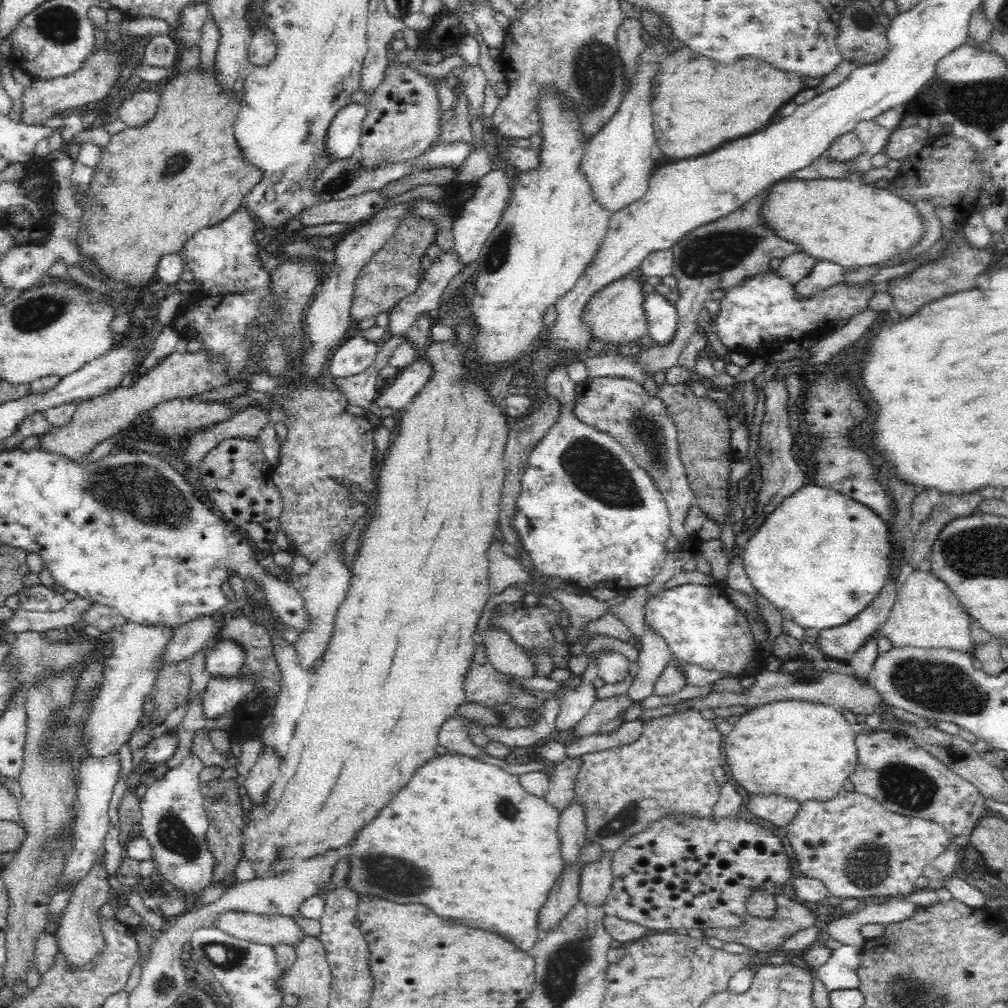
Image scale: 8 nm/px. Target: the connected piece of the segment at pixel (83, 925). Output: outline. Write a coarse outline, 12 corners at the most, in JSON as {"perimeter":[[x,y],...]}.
{"perimeter":[[104,843],[75,886],[54,934],[74,963],[103,942],[99,908],[109,903]]}

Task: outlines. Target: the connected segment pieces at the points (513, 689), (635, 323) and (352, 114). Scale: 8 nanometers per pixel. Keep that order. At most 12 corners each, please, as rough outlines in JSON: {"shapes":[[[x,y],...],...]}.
{"shapes":[[[478,644],[465,678],[467,702],[513,704],[544,702],[504,678]],[[639,272],[608,283],[583,318],[599,346],[645,339]],[[342,108],[324,140],[331,161],[350,158],[361,140],[366,108]]]}

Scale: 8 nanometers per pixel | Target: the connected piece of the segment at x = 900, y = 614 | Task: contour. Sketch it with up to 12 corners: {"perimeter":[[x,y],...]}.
{"perimeter":[[930,571],[909,574],[880,633],[971,652],[970,617]]}

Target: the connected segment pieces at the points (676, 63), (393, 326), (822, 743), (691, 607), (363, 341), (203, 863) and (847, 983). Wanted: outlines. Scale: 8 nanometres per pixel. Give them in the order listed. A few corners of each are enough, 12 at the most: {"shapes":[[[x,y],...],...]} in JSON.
{"shapes":[[[680,44],[654,79],[655,145],[708,154],[762,131],[805,79]],[[454,251],[442,253],[419,287],[389,310],[388,335],[407,334],[434,313],[460,272]],[[807,700],[752,707],[723,740],[747,796],[834,798],[857,733]],[[724,584],[647,601],[676,658],[738,680],[765,668]],[[351,333],[330,355],[333,377],[364,372],[377,343]],[[190,752],[139,798],[140,836],[178,893],[214,861]],[[861,944],[833,950],[815,970],[831,993],[860,984]]]}

